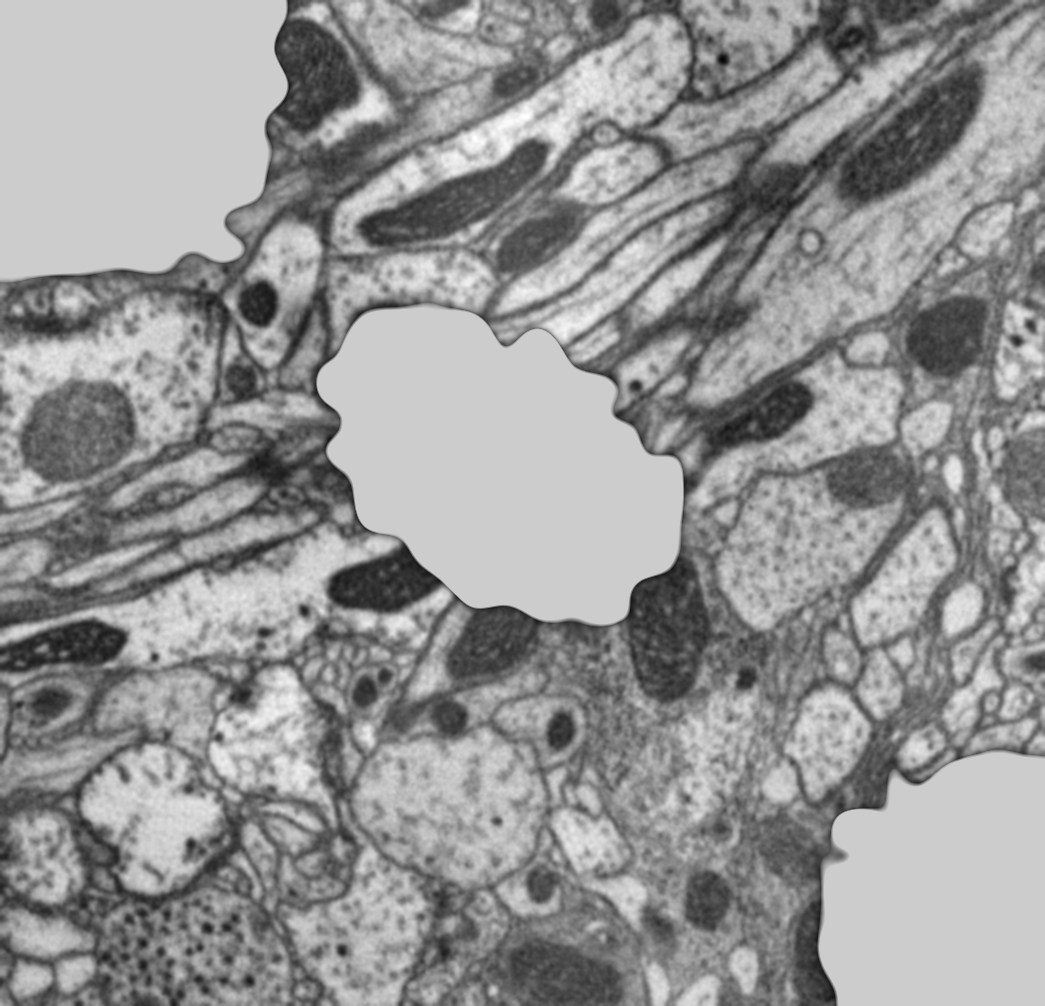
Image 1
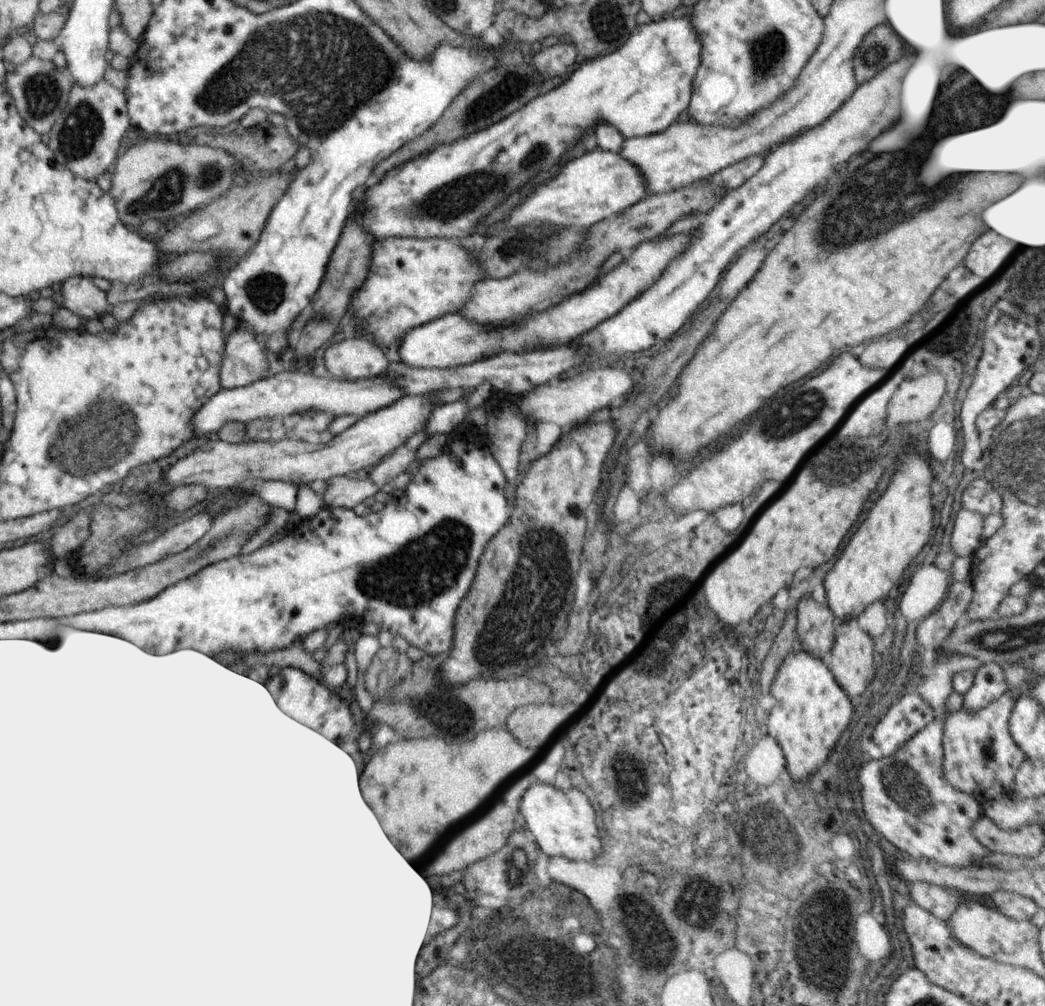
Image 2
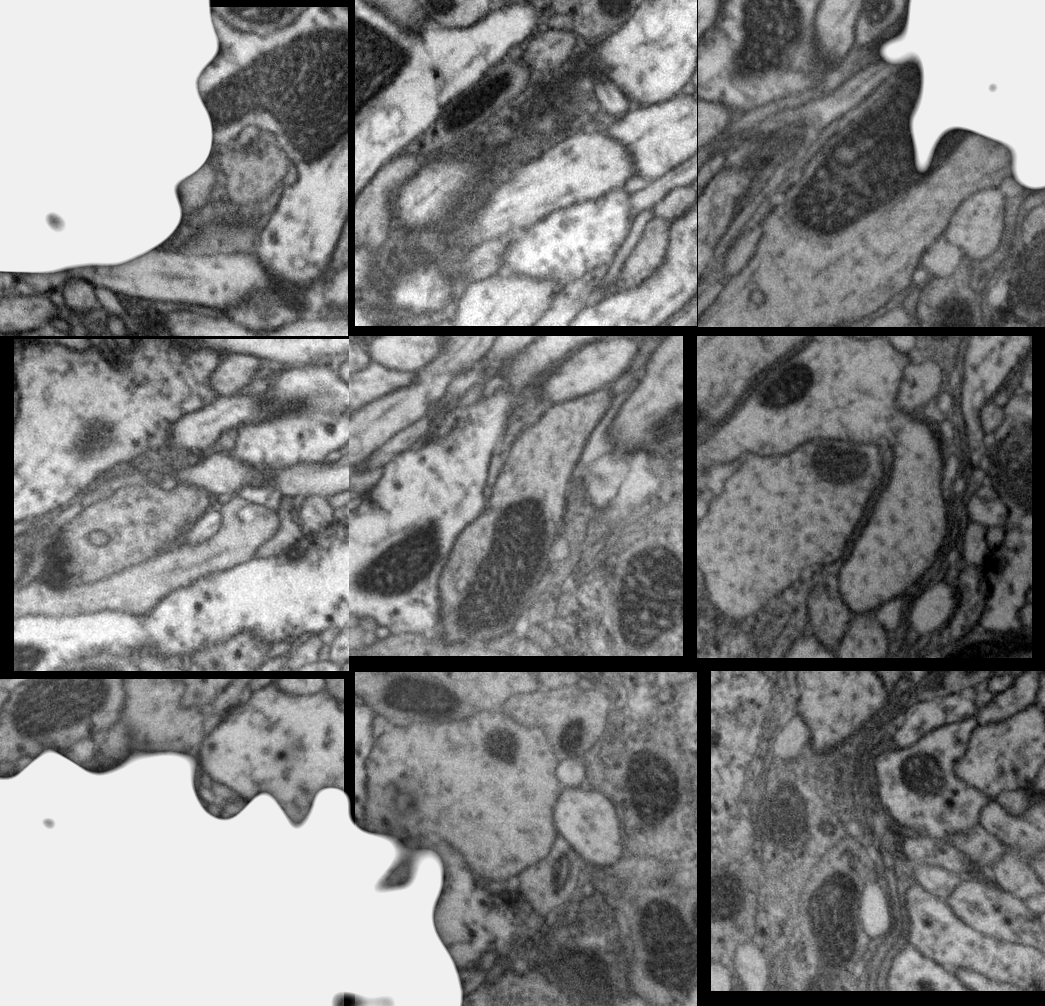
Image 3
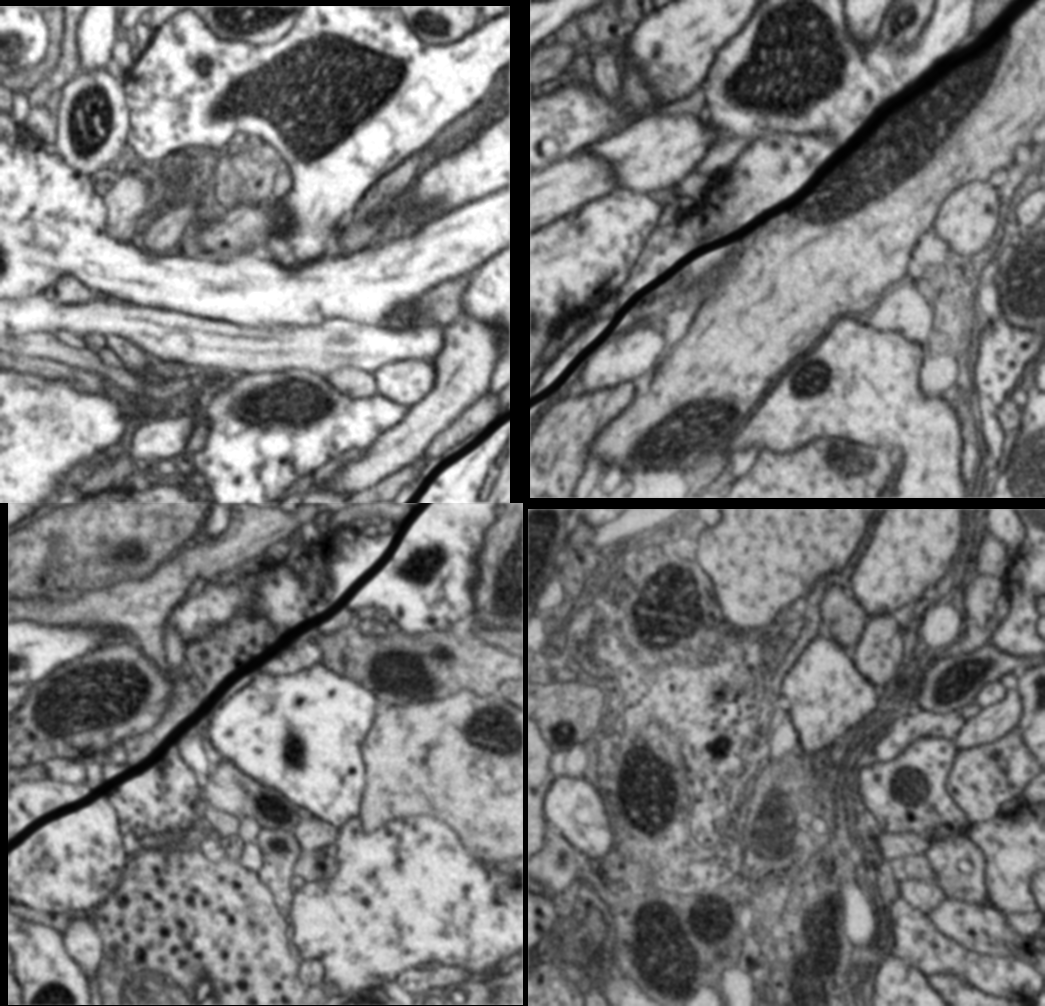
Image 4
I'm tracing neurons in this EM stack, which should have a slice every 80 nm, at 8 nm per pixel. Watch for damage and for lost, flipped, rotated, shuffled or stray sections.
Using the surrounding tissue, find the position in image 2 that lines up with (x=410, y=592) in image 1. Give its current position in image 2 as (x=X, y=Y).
(x=425, y=584)

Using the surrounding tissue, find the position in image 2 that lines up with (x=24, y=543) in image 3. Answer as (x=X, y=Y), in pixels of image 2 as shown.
(x=25, y=542)

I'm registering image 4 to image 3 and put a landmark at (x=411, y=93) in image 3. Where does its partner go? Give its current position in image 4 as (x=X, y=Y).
(x=397, y=114)

